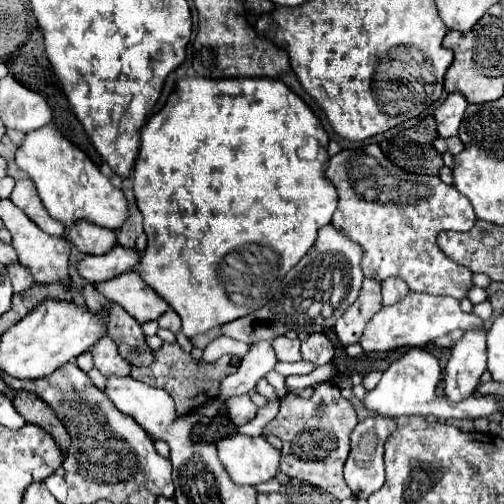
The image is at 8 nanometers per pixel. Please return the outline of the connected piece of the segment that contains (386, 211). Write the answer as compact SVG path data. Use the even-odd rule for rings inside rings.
M369 145L361 149L345 149L329 159L329 167L325 171L327 179L337 187L339 205L333 213L331 223L339 227L345 235L349 235L355 243L363 247L363 273L365 277L375 277L379 281L397 275L407 281L411 291L417 293L431 293L431 295L451 295L455 299L467 297L471 289L471 271L463 265L451 261L441 249L437 247L435 239L441 231L469 231L477 217L473 213L471 203L465 195L461 195L453 185L445 185L439 177L431 175L415 175L395 167L379 149L379 145Z

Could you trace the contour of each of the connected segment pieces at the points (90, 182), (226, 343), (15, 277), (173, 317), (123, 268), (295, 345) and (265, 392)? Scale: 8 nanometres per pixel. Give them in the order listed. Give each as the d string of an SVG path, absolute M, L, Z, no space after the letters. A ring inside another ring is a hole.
M55 123L35 129L33 133L25 133L23 143L15 153L15 163L33 179L49 215L65 227L79 219L107 229L119 229L125 223L127 201L123 191L115 189L111 181L91 163L91 159L67 137L63 137Z
M217 337L215 341L211 341L205 351L203 351L203 359L205 361L217 361L221 355L233 355L243 357L247 353L249 345L241 341L233 341L229 337Z
M21 263L7 265L7 273L11 277L11 283L13 283L15 293L21 293L21 291L29 289L35 283L33 277L31 277L31 273L29 273L29 269L25 269L25 265L21 265Z
M169 309L165 315L161 315L161 319L157 319L157 323L159 323L159 327L165 327L165 329L169 329L173 333L177 333L179 327L181 327L181 319L173 309Z
M115 245L105 255L87 255L83 261L79 261L77 269L81 277L85 277L89 283L99 283L137 269L139 259L141 259L139 249Z
M277 337L277 339L271 341L271 345L273 345L273 349L275 349L277 361L287 361L287 363L301 361L301 353L299 353L299 345L301 345L301 341L299 341L299 339Z
M260 379L257 385L255 385L255 389L257 389L257 393L259 393L259 395L263 395L269 403L273 403L273 401L277 401L277 399L279 399L279 395L275 393L275 389L273 389L265 379Z

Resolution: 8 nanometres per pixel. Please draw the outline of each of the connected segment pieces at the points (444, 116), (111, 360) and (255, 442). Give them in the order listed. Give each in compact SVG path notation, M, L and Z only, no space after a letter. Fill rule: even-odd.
M461 93L447 95L447 99L435 111L437 131L441 137L455 137L457 135L457 129L459 129L465 109L467 109L467 101L465 101L465 97L461 97Z
M103 337L101 341L97 341L97 345L93 345L91 349L95 367L107 377L107 375L127 375L129 373L129 363L119 357L117 353L117 345L113 345L113 341L109 341L109 337Z
M231 435L217 443L219 459L237 485L259 485L273 479L279 471L279 449L271 447L265 437Z

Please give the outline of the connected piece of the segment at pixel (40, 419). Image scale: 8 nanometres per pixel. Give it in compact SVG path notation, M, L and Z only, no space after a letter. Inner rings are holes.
M17 391L13 395L13 405L27 423L43 427L45 431L49 431L55 437L55 441L61 445L63 451L69 449L69 445L71 445L69 431L65 429L63 421L53 413L53 409L49 409L49 405L45 405L45 401L41 401L37 395L33 395L29 391Z

